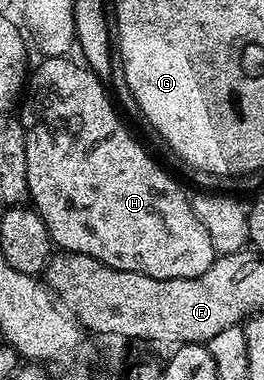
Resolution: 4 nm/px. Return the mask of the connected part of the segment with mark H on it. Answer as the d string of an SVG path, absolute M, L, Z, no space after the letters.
M69 56L64 57L42 57L39 65L33 66L28 77L28 88L20 101L20 120L22 130L26 132L26 154L28 163L28 191L32 208L38 212L40 219L50 232L50 240L59 250L68 252L82 252L91 256L92 259L103 261L108 267L118 268L120 271L142 272L154 279L192 279L193 276L203 275L216 258L212 239L208 239L208 231L204 231L200 219L192 215L190 197L185 193L152 158L146 154L146 149L130 134L130 129L118 118L110 97L106 94L107 86L98 78L91 69L84 66L77 66Z

